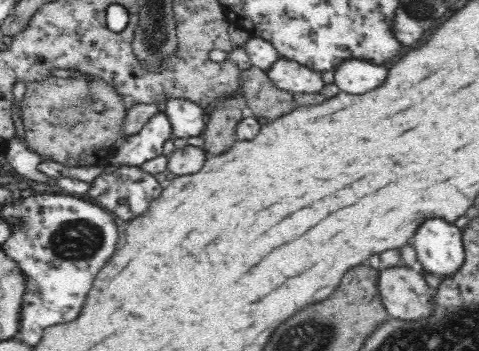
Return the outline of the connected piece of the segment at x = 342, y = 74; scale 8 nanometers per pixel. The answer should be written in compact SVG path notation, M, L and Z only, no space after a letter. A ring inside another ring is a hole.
M345 60L335 70L335 84L341 92L347 94L365 94L381 86L387 78L387 68L363 62L363 60Z

